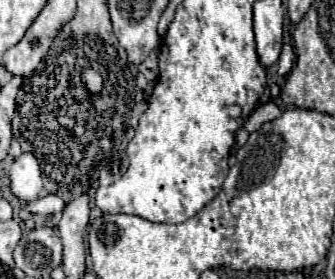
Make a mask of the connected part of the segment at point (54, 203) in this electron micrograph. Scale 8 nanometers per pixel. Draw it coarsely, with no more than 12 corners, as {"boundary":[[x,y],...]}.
{"boundary":[[56,195],[26,203],[32,215],[52,215],[64,209],[64,201]]}

